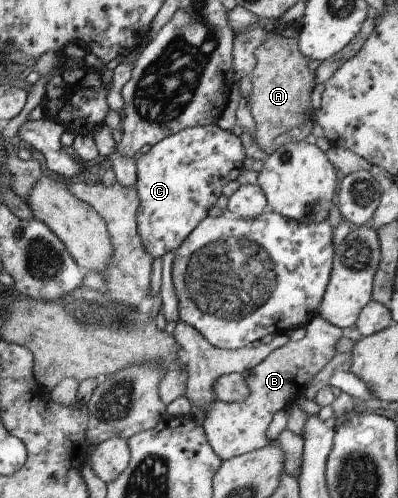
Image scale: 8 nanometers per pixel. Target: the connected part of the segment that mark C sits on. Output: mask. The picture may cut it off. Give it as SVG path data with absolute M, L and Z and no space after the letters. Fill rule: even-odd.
M211 126L187 127L159 140L136 161L135 190L139 198L136 225L145 252L154 260L166 253L174 253L193 228L207 218L208 210L215 206L221 189L241 173L245 153L238 136L228 130Z

